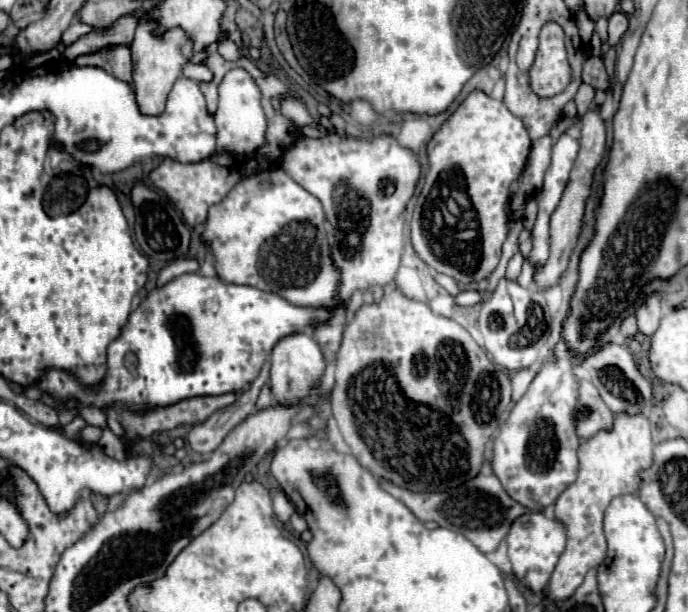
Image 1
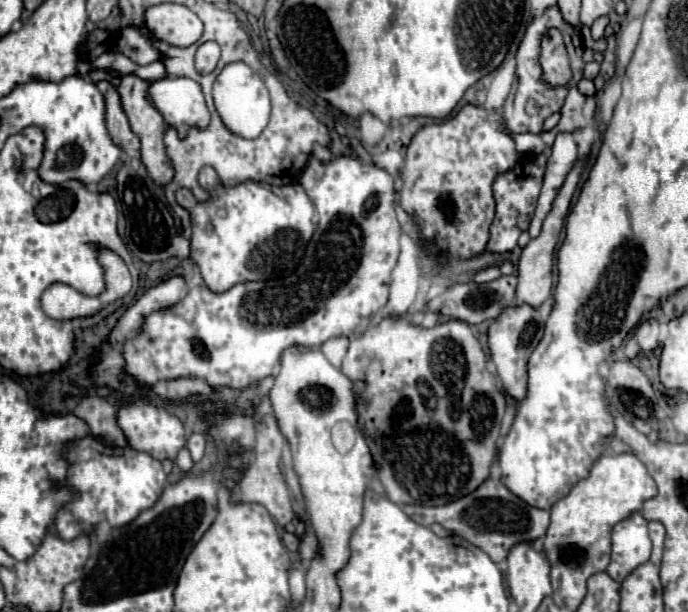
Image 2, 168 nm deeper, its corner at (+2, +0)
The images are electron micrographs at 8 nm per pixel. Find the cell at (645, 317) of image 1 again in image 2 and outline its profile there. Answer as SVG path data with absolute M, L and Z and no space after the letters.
M656 319L644 321L642 325L638 325L634 339L638 341L642 353L650 353L660 345L660 323Z

